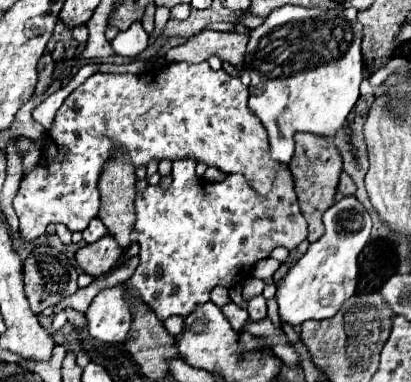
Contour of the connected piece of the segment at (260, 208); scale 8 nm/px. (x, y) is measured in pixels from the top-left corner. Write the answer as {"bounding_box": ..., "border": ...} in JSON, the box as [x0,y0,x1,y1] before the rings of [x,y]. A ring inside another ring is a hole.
{"bounding_box":[88,159,306,341],"border":[[[180,159],[172,163],[172,185],[162,191],[160,187],[146,189],[140,197],[136,197],[136,233],[140,243],[140,265],[136,273],[126,283],[100,291],[88,311],[88,331],[94,339],[100,341],[126,341],[126,333],[130,331],[131,312],[125,301],[125,292],[132,291],[132,295],[140,297],[160,319],[170,315],[188,315],[196,305],[206,303],[210,299],[210,291],[216,285],[226,289],[242,283],[244,277],[250,277],[252,267],[260,261],[270,257],[272,249],[286,247],[296,249],[306,239],[306,219],[300,213],[298,199],[292,185],[292,173],[288,165],[280,165],[272,184],[272,189],[266,197],[256,195],[244,175],[228,175],[224,181],[206,183],[198,181],[196,177],[196,161],[194,159]]]}

